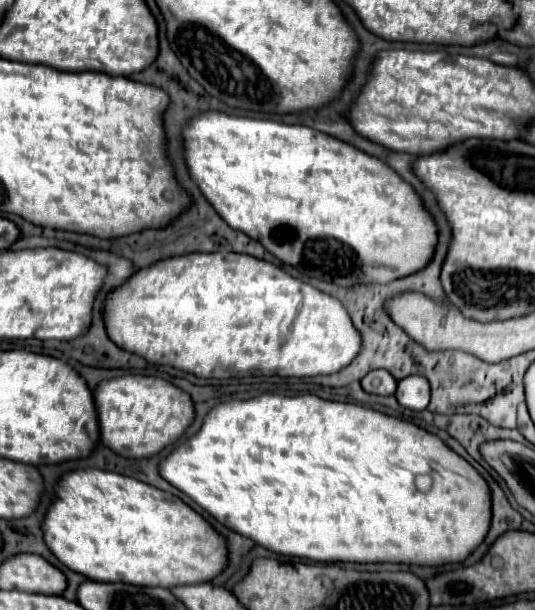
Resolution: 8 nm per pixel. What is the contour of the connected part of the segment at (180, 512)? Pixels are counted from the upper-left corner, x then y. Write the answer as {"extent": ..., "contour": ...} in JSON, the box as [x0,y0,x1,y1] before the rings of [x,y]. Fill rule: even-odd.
{"extent":[43,469,227,585],"contour":[[[101,469],[65,471],[55,485],[55,501],[49,505],[43,521],[43,541],[49,551],[71,571],[93,581],[133,583],[133,585],[191,585],[219,575],[227,563],[225,539],[197,515],[179,497],[157,487]]]}

